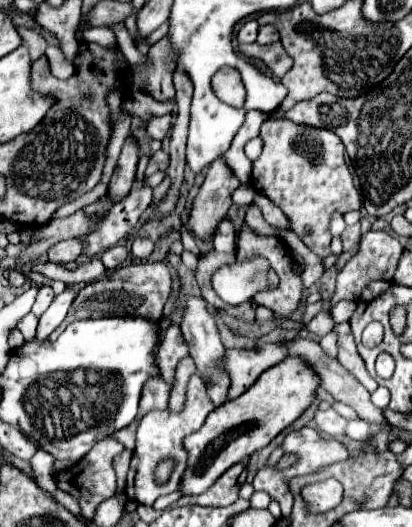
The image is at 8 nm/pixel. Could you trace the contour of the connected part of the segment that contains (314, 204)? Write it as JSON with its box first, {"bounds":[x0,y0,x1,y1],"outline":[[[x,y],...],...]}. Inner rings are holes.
{"bounds":[251,120,361,258],"outline":[[[265,120],[261,126],[263,152],[253,162],[251,184],[279,206],[291,220],[293,232],[321,258],[329,256],[331,232],[329,216],[343,208],[361,208],[361,196],[353,186],[351,172],[345,164],[345,148],[339,136],[323,128],[293,126],[285,120]]]}

